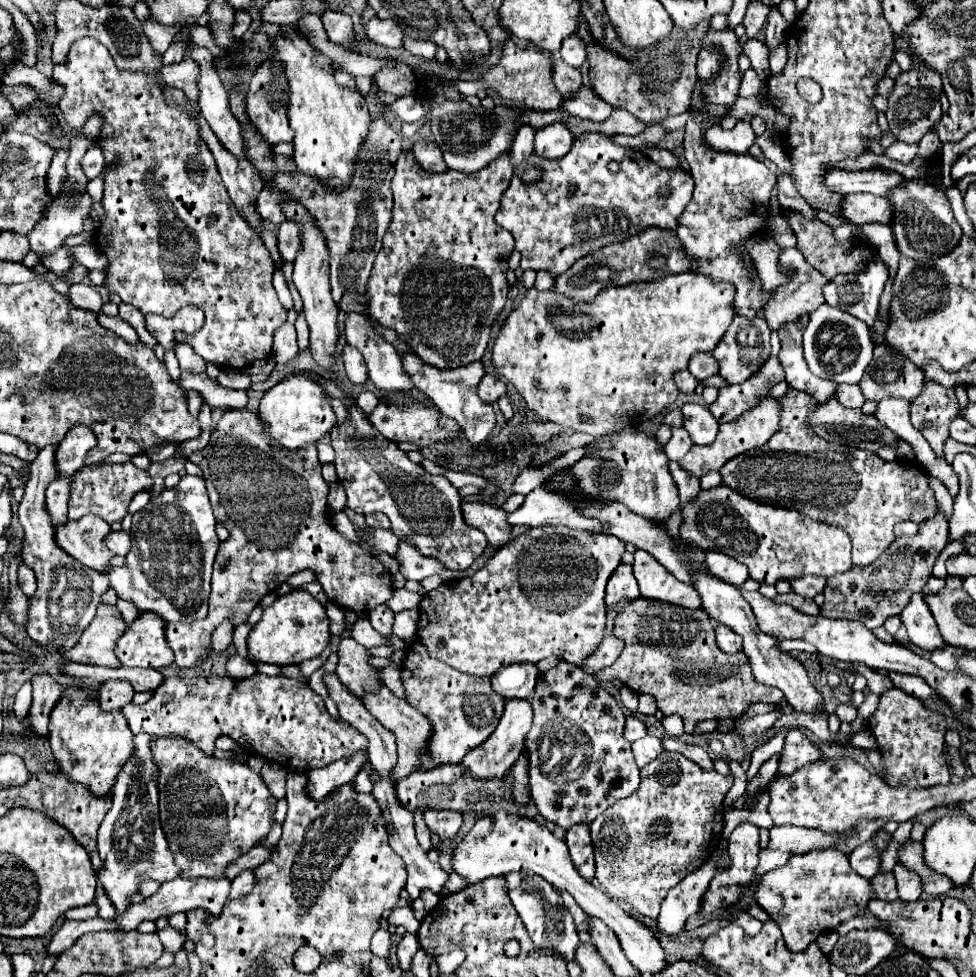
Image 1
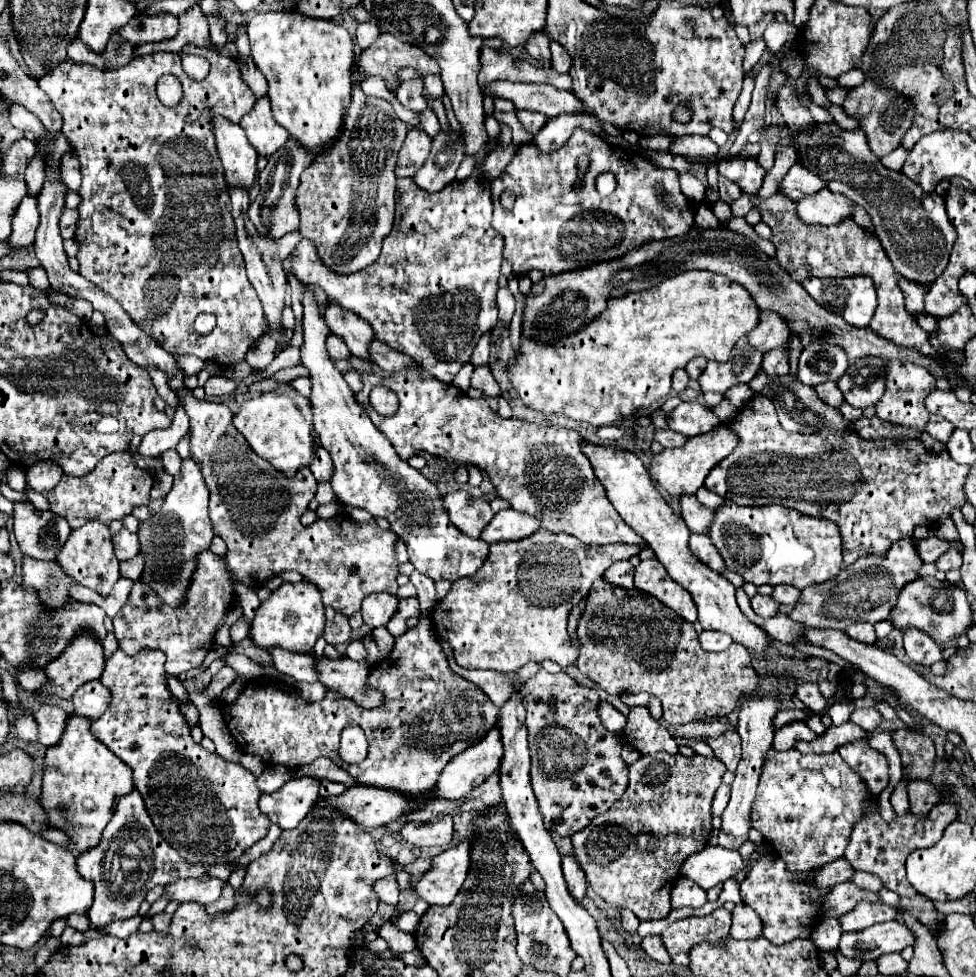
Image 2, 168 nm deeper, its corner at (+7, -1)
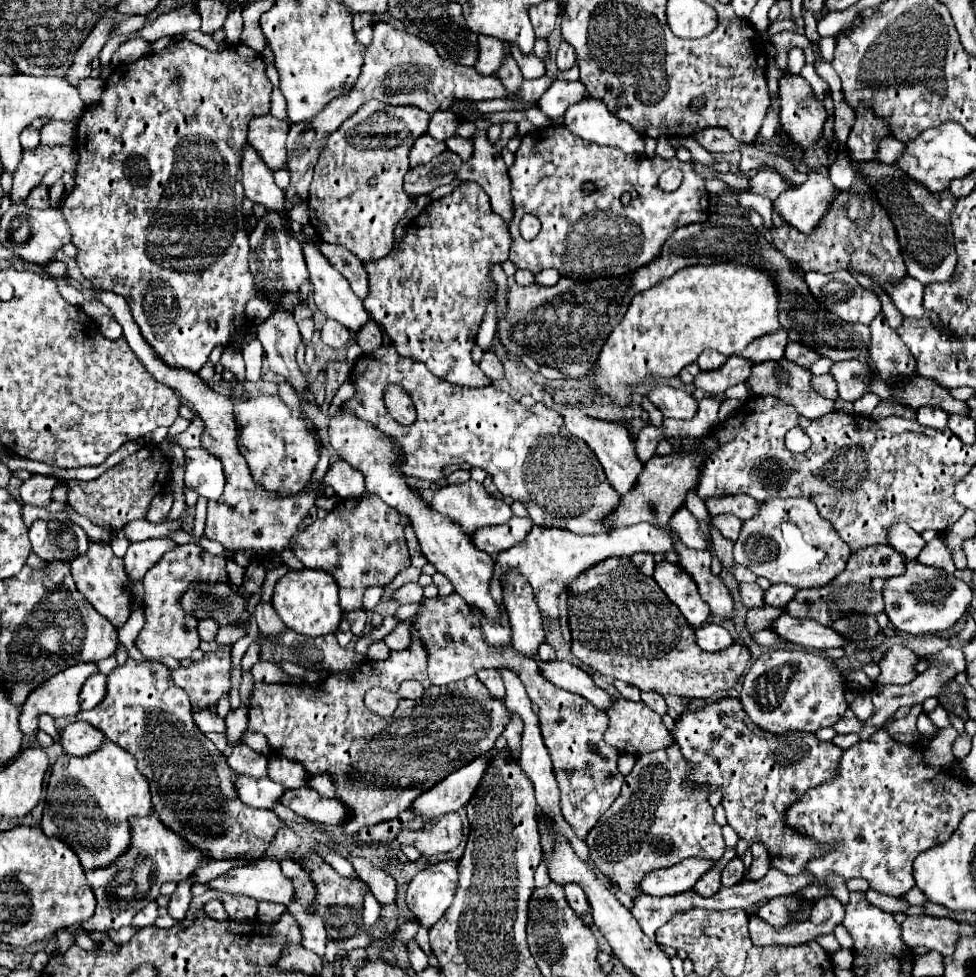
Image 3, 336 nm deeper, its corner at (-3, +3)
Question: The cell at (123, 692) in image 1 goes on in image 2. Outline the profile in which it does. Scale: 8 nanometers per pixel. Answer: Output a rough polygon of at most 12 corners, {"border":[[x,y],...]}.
{"border":[[87,681],[71,701],[77,715],[97,719],[109,707],[109,689]]}

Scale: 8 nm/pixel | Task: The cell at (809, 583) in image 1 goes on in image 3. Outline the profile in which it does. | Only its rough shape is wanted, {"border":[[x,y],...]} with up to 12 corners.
{"border":[[771,585],[763,595],[765,605],[785,607],[795,587]]}

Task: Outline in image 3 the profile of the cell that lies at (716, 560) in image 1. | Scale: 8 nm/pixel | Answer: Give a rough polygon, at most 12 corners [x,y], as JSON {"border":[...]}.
{"border":[[687,507],[669,525],[687,547],[705,551],[705,531]]}

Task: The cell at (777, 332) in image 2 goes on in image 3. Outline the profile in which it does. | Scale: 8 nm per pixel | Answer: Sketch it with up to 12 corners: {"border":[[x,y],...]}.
{"border":[[787,331],[759,337],[739,357],[755,363],[779,361]]}

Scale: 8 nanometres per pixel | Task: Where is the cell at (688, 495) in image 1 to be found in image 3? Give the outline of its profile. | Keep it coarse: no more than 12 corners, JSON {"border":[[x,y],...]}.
{"border":[[719,515],[713,525],[725,539],[737,541],[743,521]]}

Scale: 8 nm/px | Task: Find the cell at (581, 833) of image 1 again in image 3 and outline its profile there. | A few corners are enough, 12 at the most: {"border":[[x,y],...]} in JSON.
{"border":[[565,885],[567,903],[579,917],[589,915],[589,903],[579,885]]}

